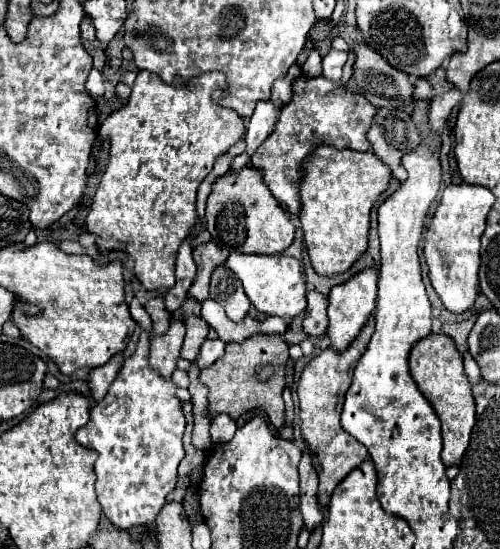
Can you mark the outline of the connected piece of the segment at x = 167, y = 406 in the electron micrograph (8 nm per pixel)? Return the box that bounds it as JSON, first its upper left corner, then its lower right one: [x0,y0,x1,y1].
[76,297,186,529]

